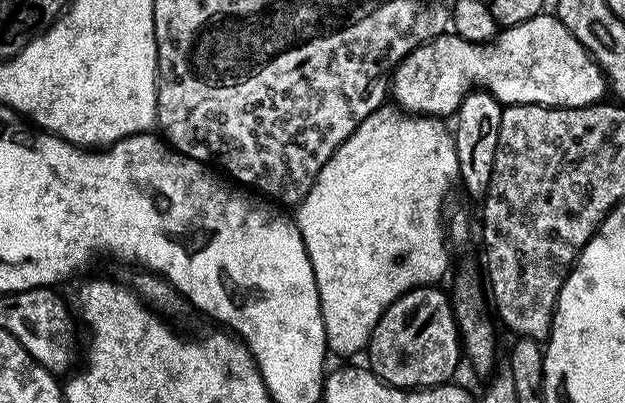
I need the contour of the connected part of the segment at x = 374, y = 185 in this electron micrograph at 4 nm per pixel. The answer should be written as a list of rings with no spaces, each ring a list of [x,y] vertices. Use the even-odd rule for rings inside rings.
[[[382,106],[376,108],[375,111],[370,114],[367,119],[360,124],[359,127],[354,130],[349,137],[341,145],[339,146],[339,150],[335,150],[335,154],[325,163],[323,166],[323,170],[319,170],[319,174],[317,175],[316,182],[311,186],[311,190],[307,193],[304,198],[301,199],[300,204],[296,205],[295,208],[295,219],[297,222],[297,228],[301,231],[301,237],[303,238],[303,246],[307,250],[307,254],[309,255],[309,261],[311,262],[311,270],[315,274],[315,282],[317,283],[317,289],[319,290],[319,302],[321,303],[321,313],[323,314],[323,322],[325,323],[325,342],[330,353],[333,352],[337,356],[353,356],[356,352],[364,353],[369,346],[369,339],[371,338],[371,334],[375,330],[375,326],[379,322],[379,318],[385,311],[388,310],[391,305],[397,301],[400,296],[403,294],[407,294],[412,288],[428,288],[430,286],[440,285],[442,282],[441,279],[445,276],[445,271],[449,268],[449,248],[450,245],[447,243],[447,232],[443,227],[443,216],[441,220],[441,207],[445,204],[445,199],[449,196],[449,187],[452,184],[455,184],[455,181],[458,179],[457,171],[459,170],[459,158],[457,157],[457,151],[455,150],[455,146],[453,145],[455,136],[452,131],[449,132],[445,129],[446,121],[441,118],[434,118],[432,116],[423,116],[423,115],[410,115],[408,112],[398,110],[393,106]]]

